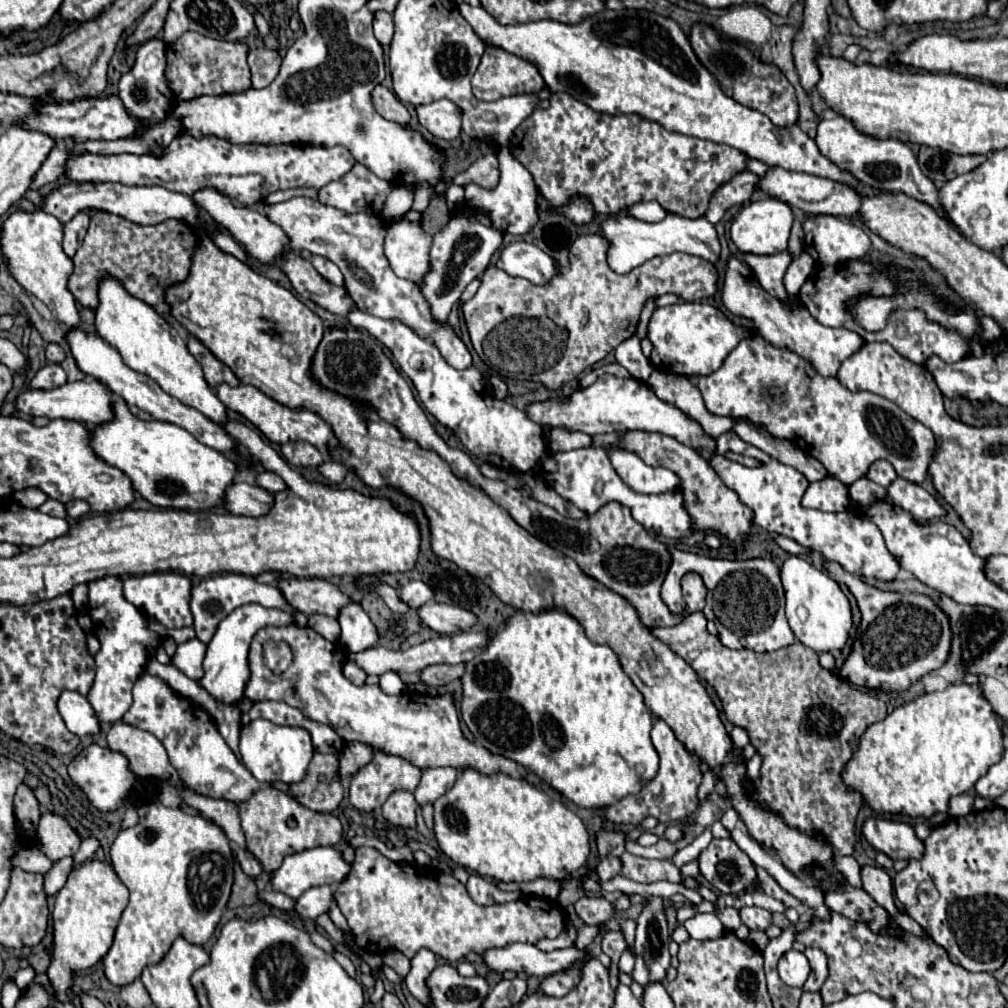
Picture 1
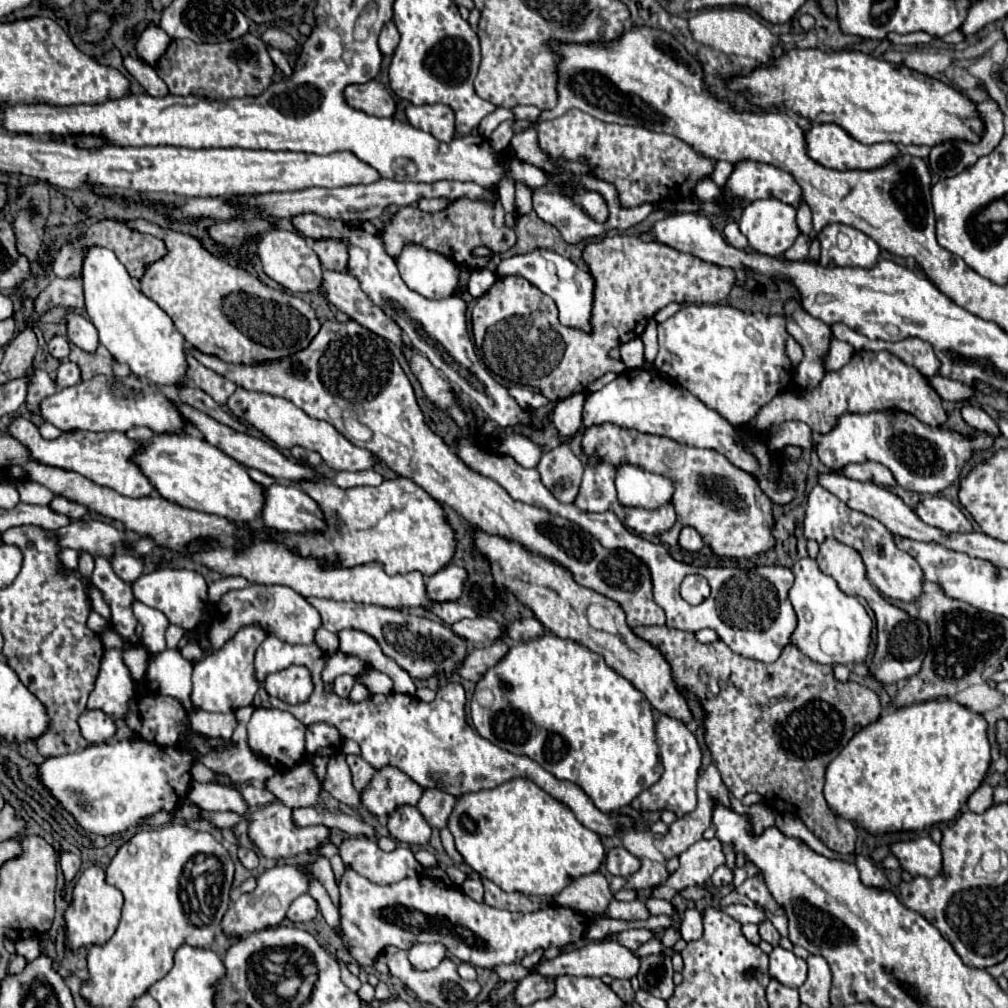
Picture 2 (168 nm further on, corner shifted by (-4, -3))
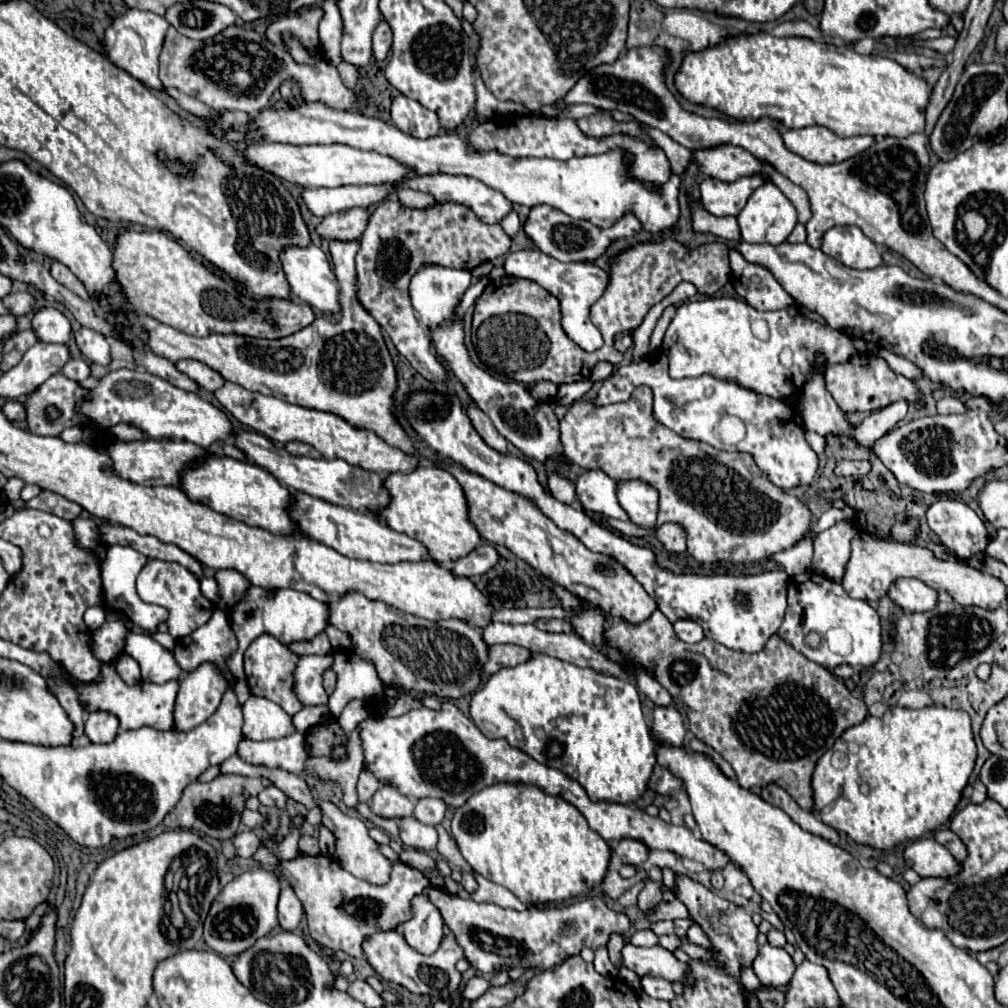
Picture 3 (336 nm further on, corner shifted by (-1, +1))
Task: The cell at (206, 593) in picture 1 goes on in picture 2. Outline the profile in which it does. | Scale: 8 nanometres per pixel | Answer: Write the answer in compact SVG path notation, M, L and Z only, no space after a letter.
M253 584L241 590L229 590L219 598L219 602L215 602L215 606L217 606L217 618L211 622L207 632L211 650L219 650L241 626L247 626L249 622L261 622L273 636L289 644L313 642L315 630L321 626L319 612L301 594L289 590L287 586Z

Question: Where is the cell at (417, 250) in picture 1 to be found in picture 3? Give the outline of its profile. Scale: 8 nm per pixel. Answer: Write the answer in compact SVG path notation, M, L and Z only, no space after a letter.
M424 266L418 274L414 274L410 282L410 298L422 324L428 326L430 330L438 326L452 326L460 298L470 286L470 278L472 278L470 270L452 270L442 266Z

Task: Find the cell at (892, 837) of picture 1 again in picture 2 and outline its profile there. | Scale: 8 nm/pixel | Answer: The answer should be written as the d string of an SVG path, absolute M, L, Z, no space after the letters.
M915 838L891 844L891 852L899 858L901 868L911 876L933 878L941 870L941 850L931 838Z

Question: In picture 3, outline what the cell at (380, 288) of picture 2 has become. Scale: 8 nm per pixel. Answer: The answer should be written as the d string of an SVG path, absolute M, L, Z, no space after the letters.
M484 276L484 278L480 278L476 284L472 284L468 288L468 292L464 294L464 298L462 298L462 302L460 302L460 306L456 310L454 326L440 326L438 330L432 330L432 340L434 340L436 352L448 362L450 370L464 384L466 392L472 396L476 406L490 416L490 420L496 426L496 430L508 442L512 442L526 458L532 458L532 460L538 460L538 462L548 462L548 460L554 460L554 458L564 458L564 450L562 450L562 442L560 442L560 432L558 432L558 418L556 418L552 406L548 402L536 402L530 396L528 388L522 386L520 382L502 382L502 380L492 378L486 370L474 366L470 356L468 356L468 350L464 346L462 318L464 318L464 312L484 292L488 282L490 282L490 278Z

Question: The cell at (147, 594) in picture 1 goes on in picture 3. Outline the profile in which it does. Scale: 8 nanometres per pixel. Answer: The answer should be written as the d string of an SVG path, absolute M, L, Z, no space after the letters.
M148 560L148 564L140 570L140 574L136 578L136 590L144 602L164 606L170 612L166 624L168 624L168 632L174 638L184 638L186 634L194 632L196 628L206 624L214 612L214 604L208 598L204 598L200 592L198 578L190 570L180 566L178 562Z

